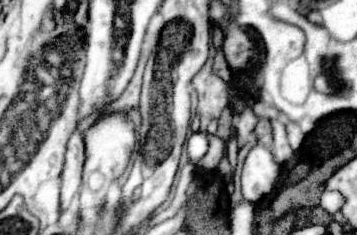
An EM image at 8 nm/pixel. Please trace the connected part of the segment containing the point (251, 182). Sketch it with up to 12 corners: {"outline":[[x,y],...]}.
{"outline":[[253,146],[241,170],[245,200],[259,202],[279,182],[269,148]]}

